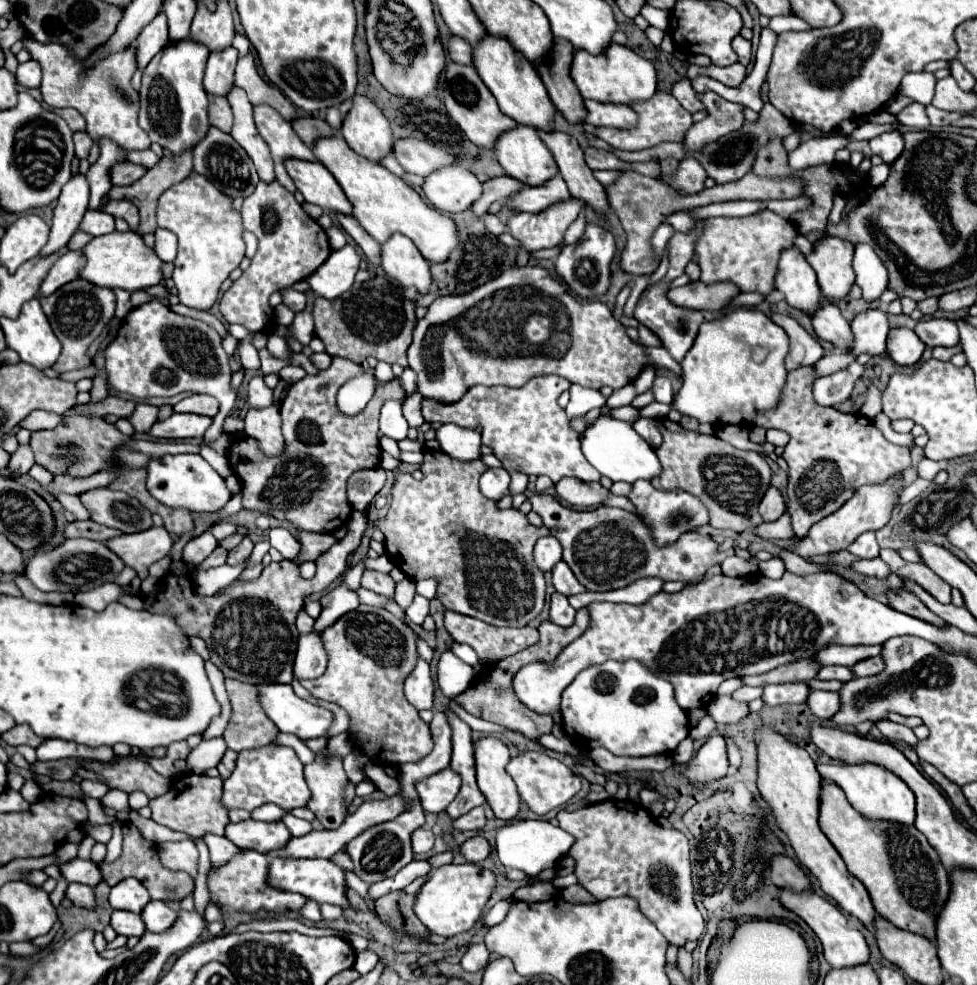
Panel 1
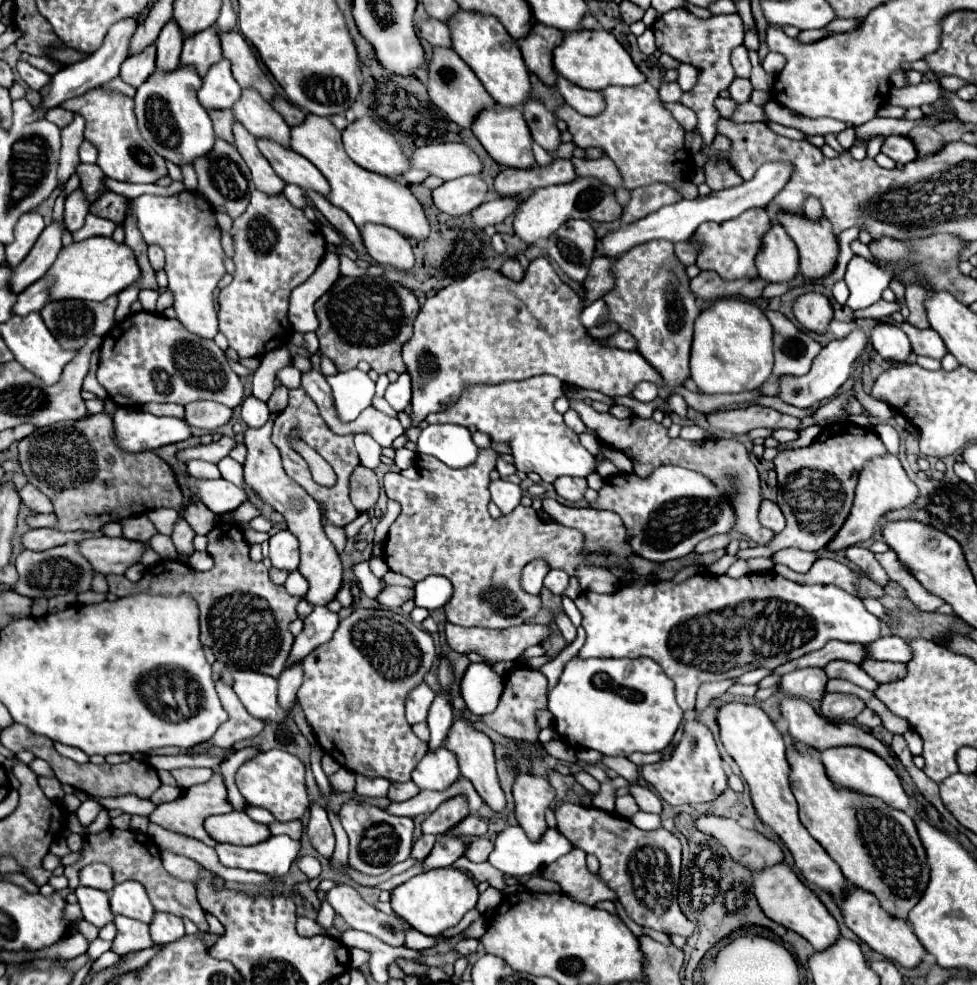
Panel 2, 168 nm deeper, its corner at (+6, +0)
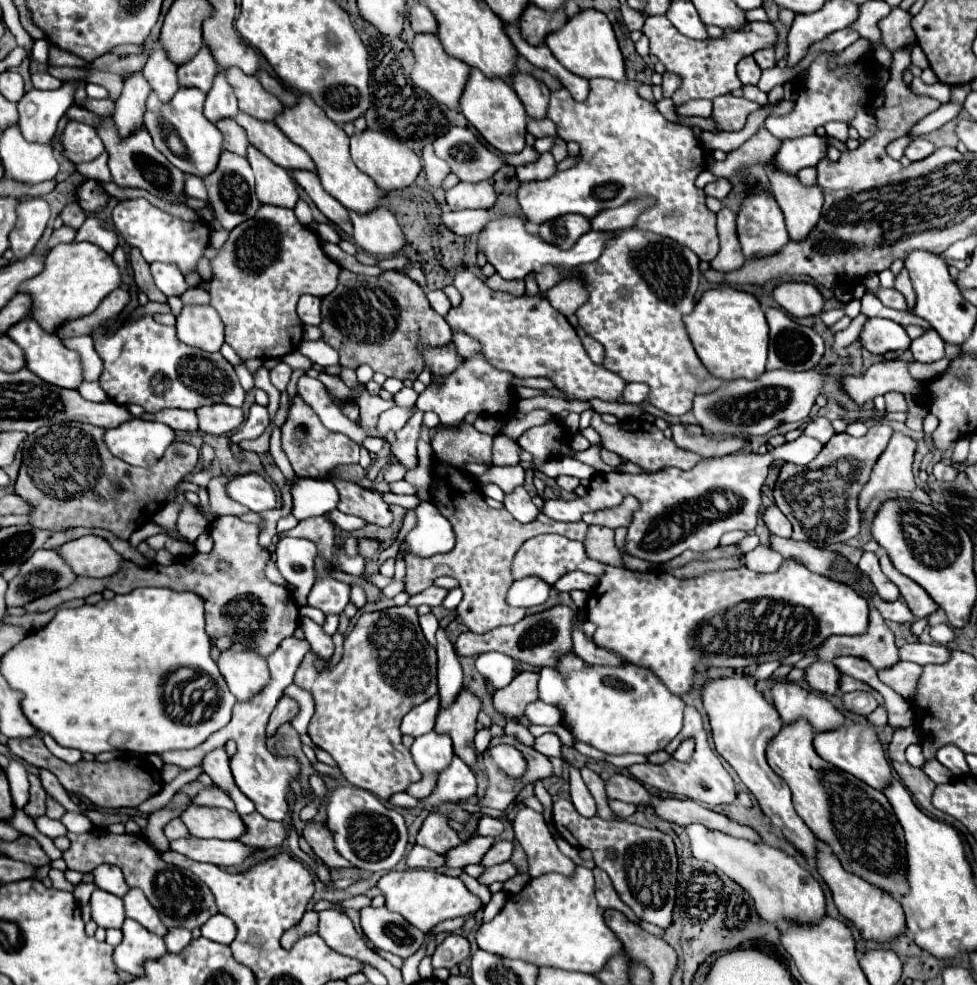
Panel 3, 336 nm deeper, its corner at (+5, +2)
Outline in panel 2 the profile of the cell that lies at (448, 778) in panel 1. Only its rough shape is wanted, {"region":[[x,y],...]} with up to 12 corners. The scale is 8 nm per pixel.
{"region":[[429,748],[413,782],[421,790],[445,790],[459,778],[453,752]]}

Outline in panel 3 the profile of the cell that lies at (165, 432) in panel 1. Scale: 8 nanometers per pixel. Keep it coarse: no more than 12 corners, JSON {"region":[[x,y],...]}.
{"region":[[144,418],[106,430],[108,450],[152,466],[176,432]]}

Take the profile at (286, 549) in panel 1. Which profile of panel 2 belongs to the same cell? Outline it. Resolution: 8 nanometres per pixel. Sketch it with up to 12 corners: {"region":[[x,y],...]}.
{"region":[[289,530],[269,538],[273,568],[295,572],[299,540]]}

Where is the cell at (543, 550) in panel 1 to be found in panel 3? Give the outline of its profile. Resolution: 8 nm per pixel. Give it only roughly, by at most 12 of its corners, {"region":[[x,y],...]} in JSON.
{"region":[[520,578],[508,590],[508,604],[522,608],[546,602],[542,578]]}

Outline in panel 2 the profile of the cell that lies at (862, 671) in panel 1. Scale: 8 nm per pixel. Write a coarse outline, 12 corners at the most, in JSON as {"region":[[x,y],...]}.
{"region":[[865,660],[861,668],[879,684],[901,680],[907,664]]}

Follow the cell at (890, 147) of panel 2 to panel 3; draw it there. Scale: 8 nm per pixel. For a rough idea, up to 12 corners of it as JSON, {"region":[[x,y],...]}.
{"region":[[916,138],[906,146],[904,156],[914,160],[926,158],[936,150],[932,142]]}

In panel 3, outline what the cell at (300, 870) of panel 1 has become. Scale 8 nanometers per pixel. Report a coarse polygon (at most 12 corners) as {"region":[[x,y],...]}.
{"region":[[386,906],[360,908],[374,946],[400,958],[424,940],[416,926]]}

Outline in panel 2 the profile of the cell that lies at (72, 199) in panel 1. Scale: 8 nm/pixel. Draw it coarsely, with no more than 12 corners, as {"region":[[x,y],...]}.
{"region":[[47,226],[27,258],[11,268],[11,290],[43,278],[61,248],[65,226]]}

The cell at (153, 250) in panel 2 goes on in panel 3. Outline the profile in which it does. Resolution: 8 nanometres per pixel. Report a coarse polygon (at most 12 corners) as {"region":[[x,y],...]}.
{"region":[[164,262],[150,264],[156,286],[180,296],[188,286],[180,270]]}

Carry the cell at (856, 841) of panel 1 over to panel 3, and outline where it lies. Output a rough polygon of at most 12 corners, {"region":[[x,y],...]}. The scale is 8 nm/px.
{"region":[[804,720],[768,746],[844,870],[900,900],[904,830],[880,790],[822,760]]}

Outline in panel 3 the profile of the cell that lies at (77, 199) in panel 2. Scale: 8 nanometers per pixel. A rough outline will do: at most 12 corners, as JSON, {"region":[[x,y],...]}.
{"region":[[64,224],[52,234],[48,248],[72,242],[76,230]]}

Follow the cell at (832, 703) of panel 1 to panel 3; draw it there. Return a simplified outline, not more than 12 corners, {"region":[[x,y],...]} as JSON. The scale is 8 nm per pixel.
{"region":[[870,692],[842,696],[842,706],[868,716],[878,706]]}

